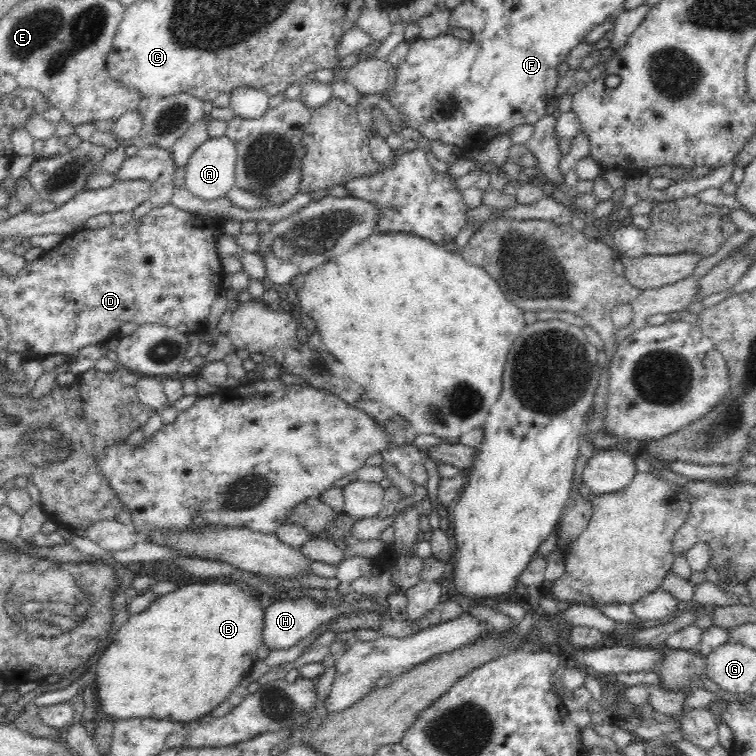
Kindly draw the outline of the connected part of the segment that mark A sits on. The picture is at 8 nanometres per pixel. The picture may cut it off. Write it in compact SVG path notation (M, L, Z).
M226 135L209 138L203 142L187 160L183 188L202 200L216 200L226 197L235 185L235 164L237 161L236 145Z

